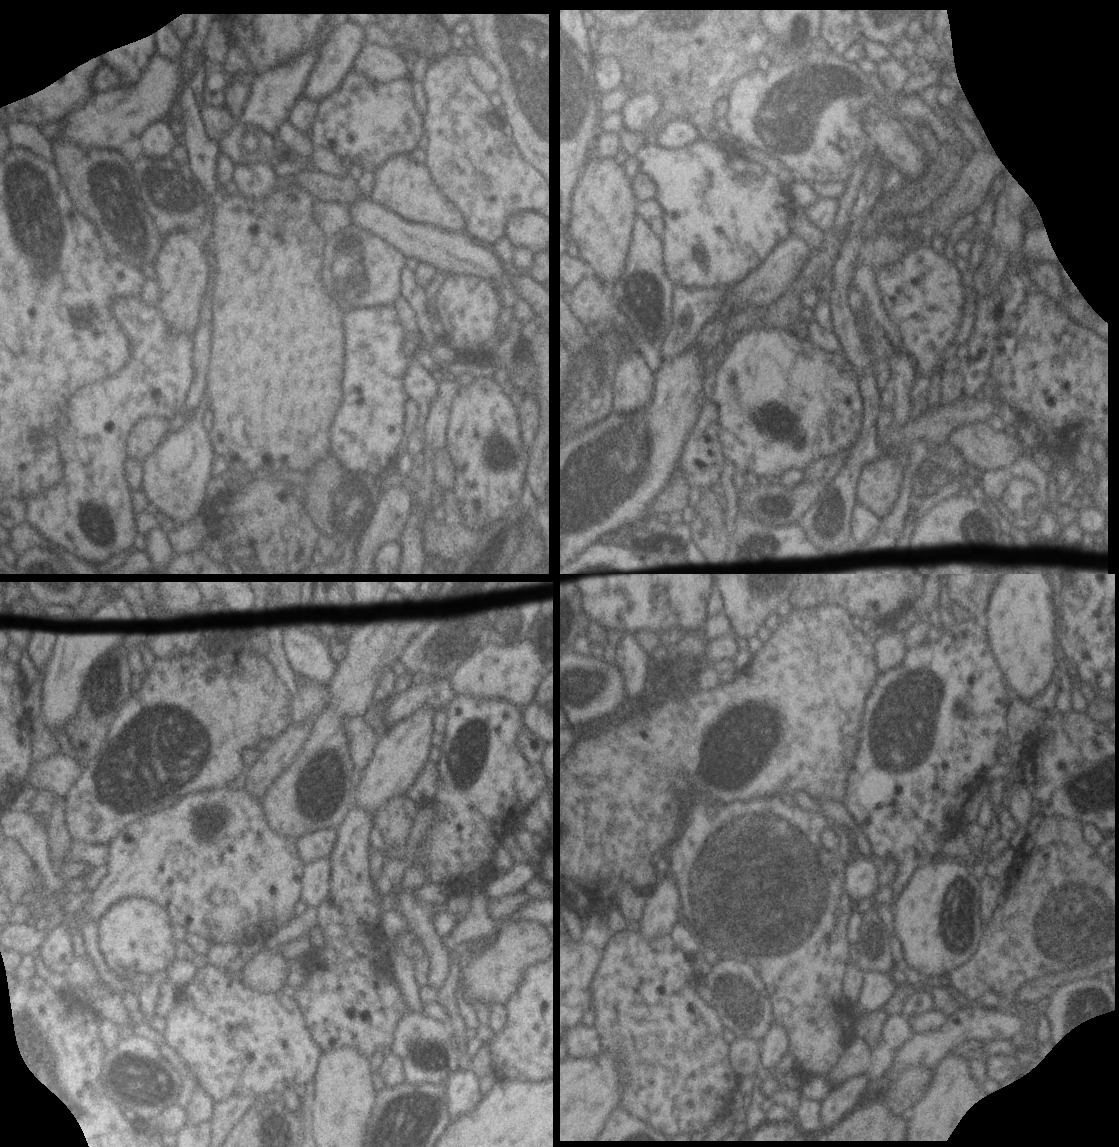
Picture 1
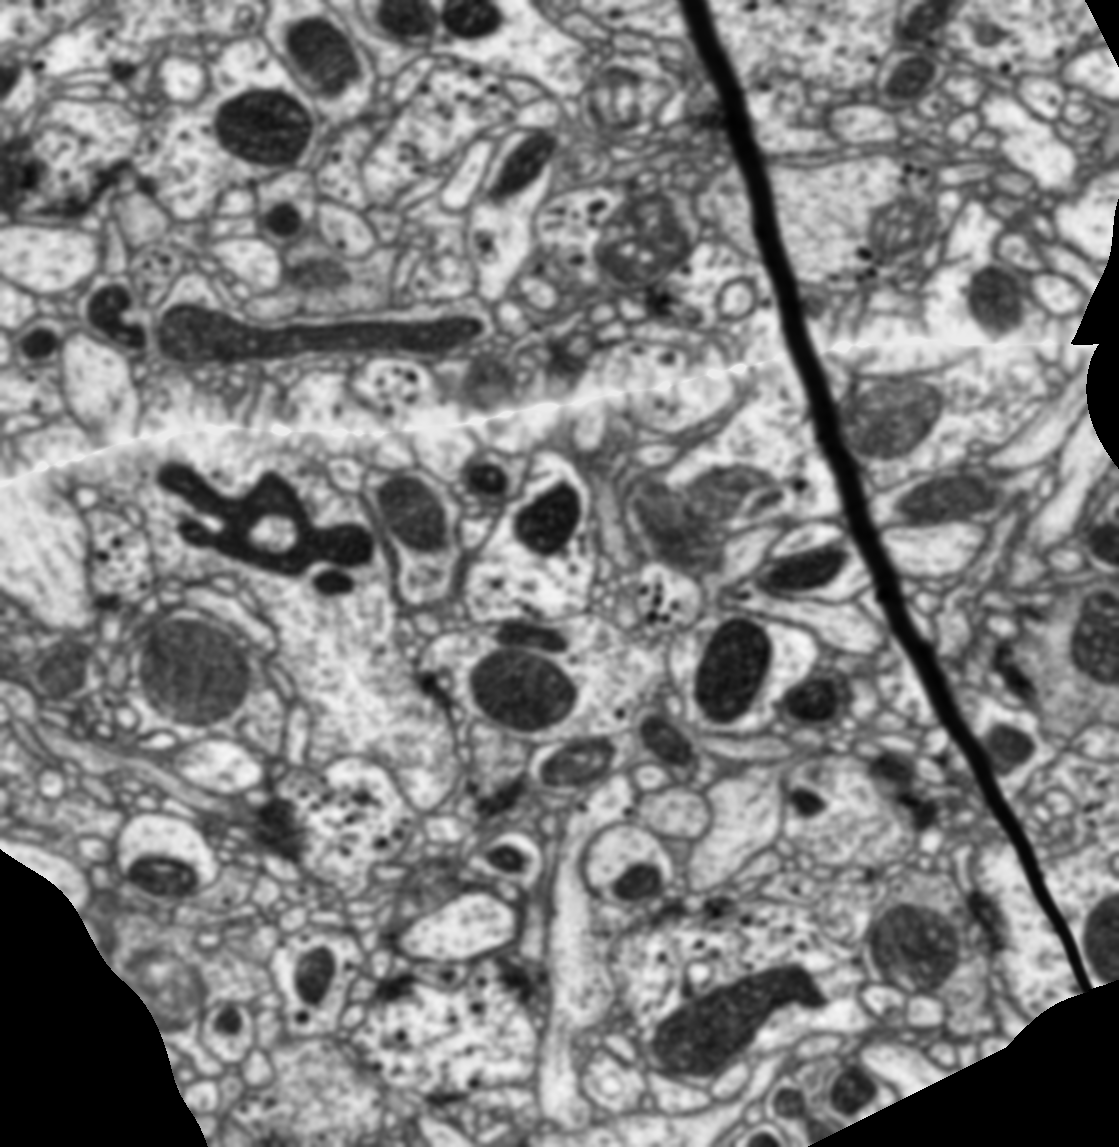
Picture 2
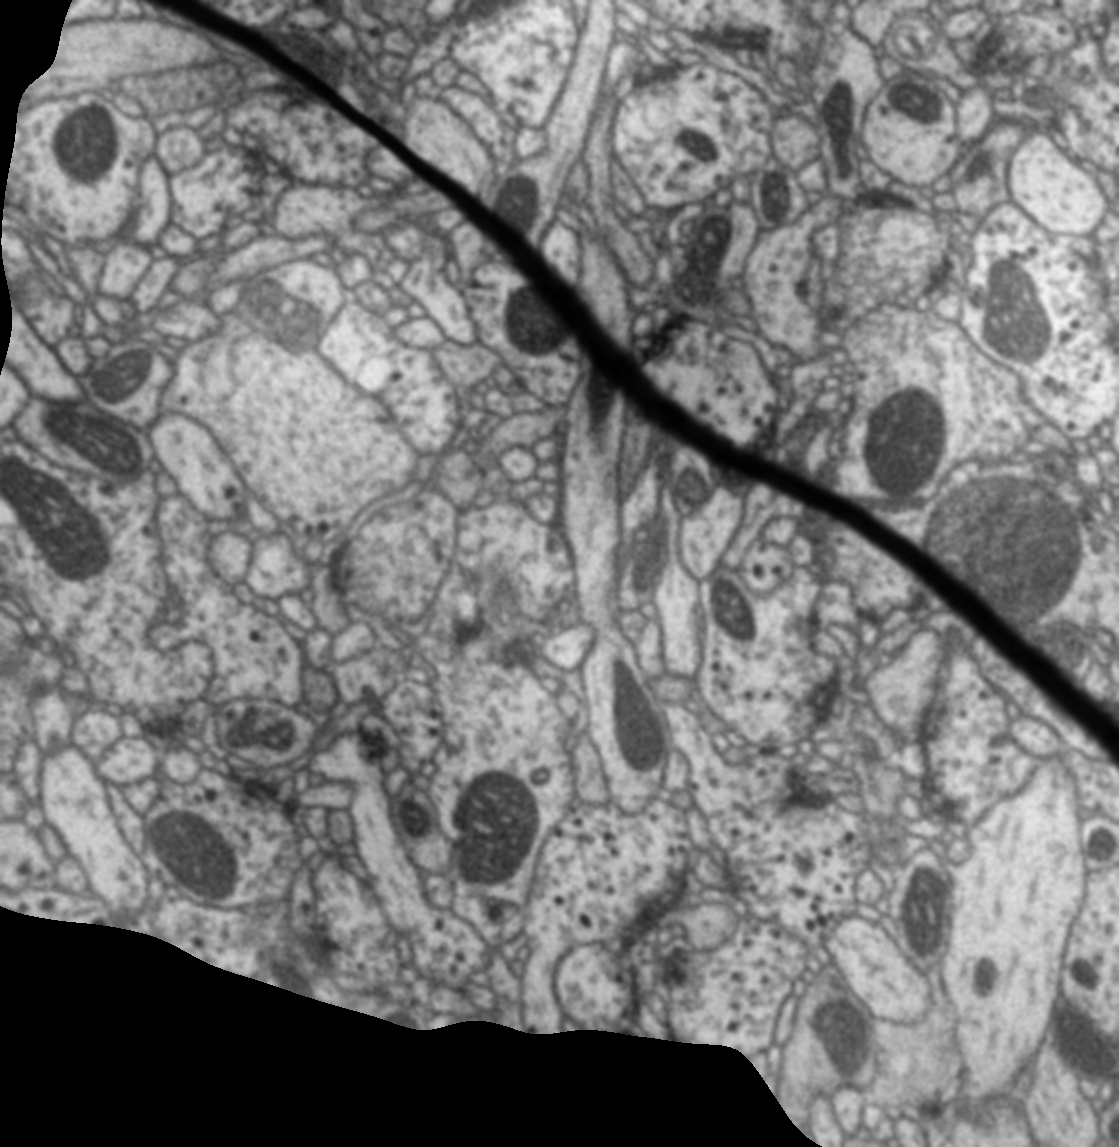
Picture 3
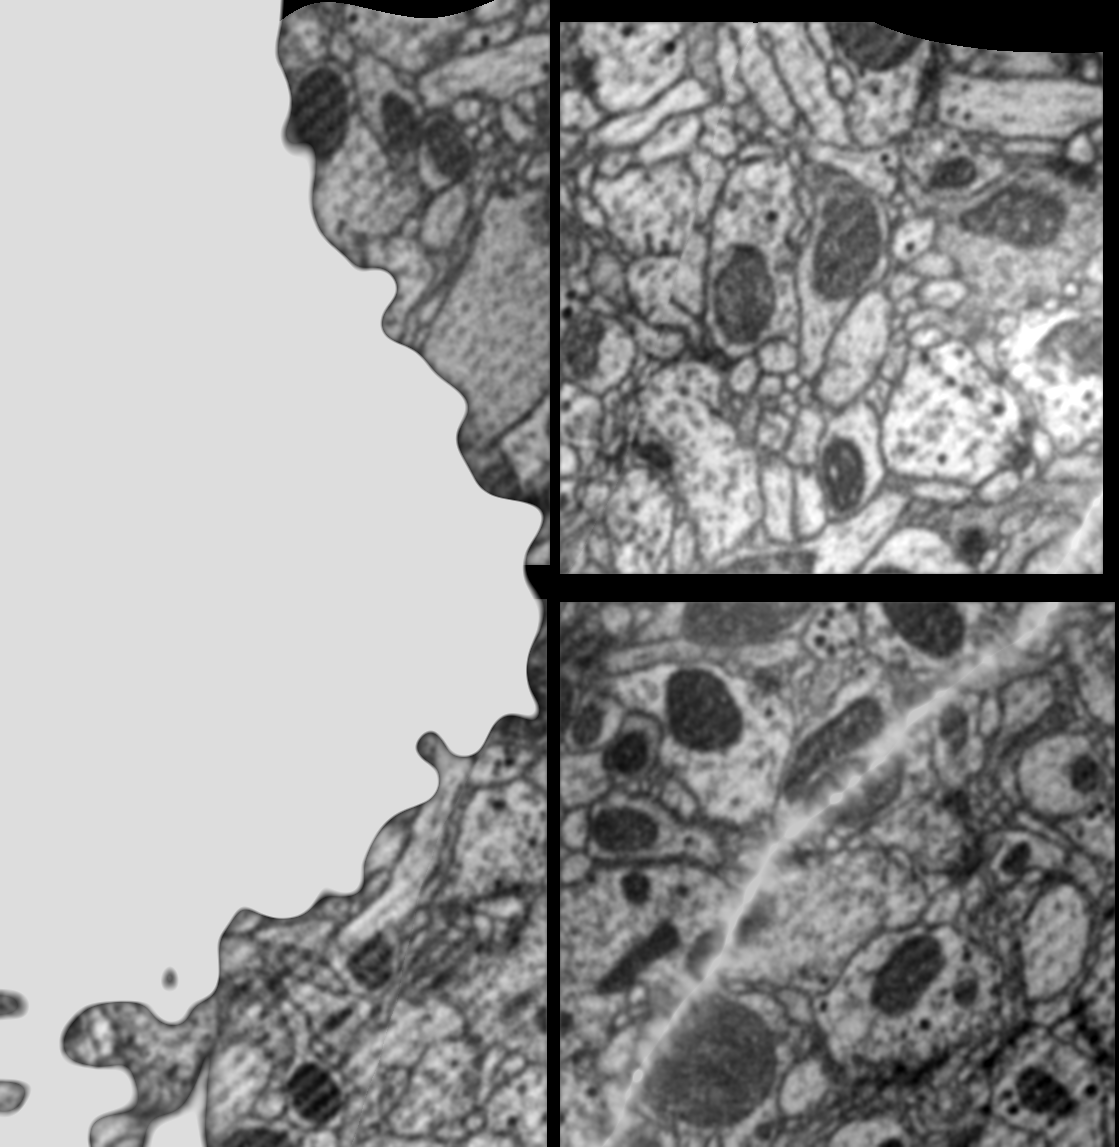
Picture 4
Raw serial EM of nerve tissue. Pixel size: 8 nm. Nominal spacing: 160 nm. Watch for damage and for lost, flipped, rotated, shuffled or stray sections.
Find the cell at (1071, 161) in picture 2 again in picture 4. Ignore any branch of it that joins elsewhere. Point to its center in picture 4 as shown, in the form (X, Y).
(497, 73)

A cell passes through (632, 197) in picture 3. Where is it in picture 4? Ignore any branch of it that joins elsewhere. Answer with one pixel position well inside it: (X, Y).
(832, 633)

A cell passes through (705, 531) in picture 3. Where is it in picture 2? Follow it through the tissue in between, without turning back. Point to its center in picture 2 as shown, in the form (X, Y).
(445, 452)

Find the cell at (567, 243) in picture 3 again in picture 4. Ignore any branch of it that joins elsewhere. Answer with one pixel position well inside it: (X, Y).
(810, 516)

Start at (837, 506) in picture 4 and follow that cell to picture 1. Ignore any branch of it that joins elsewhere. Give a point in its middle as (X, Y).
(645, 290)

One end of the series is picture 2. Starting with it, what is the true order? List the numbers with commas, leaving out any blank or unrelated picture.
2, 4, 1, 3

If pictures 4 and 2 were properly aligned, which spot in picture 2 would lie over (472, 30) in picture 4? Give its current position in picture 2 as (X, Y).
(1028, 64)

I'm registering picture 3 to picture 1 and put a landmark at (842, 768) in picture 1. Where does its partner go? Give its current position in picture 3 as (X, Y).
(992, 408)

